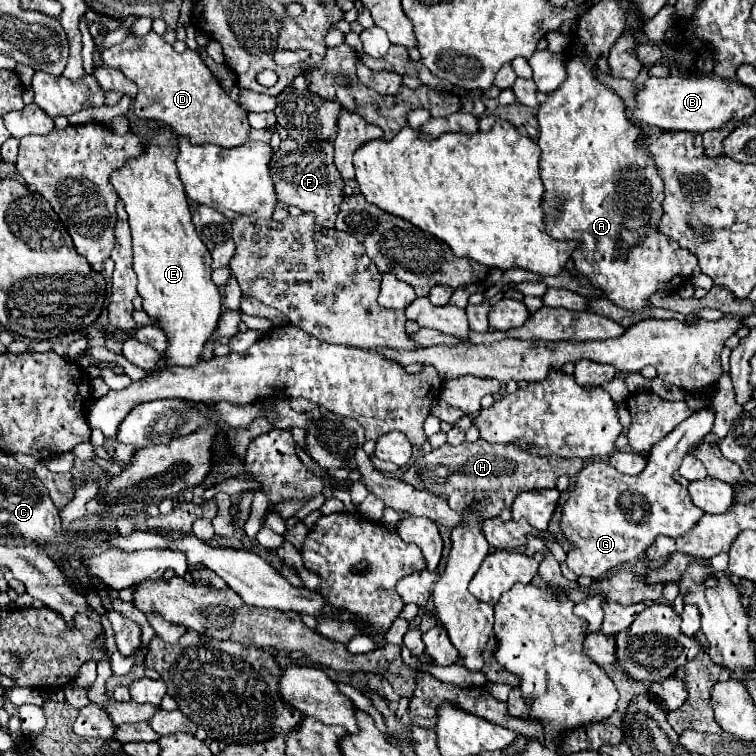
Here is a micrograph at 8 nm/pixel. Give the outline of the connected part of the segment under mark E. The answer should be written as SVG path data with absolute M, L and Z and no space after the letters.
M158 131L158 135L146 141L140 157L126 161L126 165L112 171L110 183L116 189L118 197L122 199L124 209L130 217L134 271L138 275L138 293L144 301L144 311L160 323L160 329L168 337L168 351L164 355L168 359L168 365L188 367L200 361L200 353L218 325L218 319L222 313L222 295L210 277L212 257L206 245L202 243L202 239L198 237L190 219L188 199L184 195L184 187L182 187L174 162L177 146L178 142L172 131Z

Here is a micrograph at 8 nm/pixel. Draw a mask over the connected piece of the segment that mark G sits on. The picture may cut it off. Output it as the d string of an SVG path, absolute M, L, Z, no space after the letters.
M712 407L694 411L672 433L668 433L664 441L658 441L652 447L648 465L640 475L622 475L606 461L592 461L578 473L560 521L564 535L574 545L566 557L566 567L572 573L578 577L588 575L600 579L610 569L644 555L656 537L680 537L700 521L704 511L692 503L688 491L672 479L672 473L680 467L688 449L712 431L712 425Z

